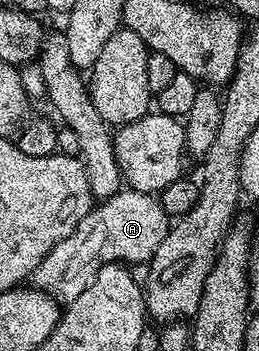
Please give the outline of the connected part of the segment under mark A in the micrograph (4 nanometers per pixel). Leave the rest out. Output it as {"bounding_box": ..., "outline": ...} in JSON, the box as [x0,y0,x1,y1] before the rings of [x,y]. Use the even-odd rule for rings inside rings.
{"bounding_box":[32,190,172,302],"outline":[[[123,190],[106,200],[95,203],[90,213],[81,220],[36,266],[32,277],[33,287],[46,292],[59,302],[69,302],[80,298],[84,290],[96,278],[98,271],[105,264],[123,263],[145,265],[156,254],[156,246],[164,242],[164,234],[168,234],[172,220],[162,209],[162,205],[148,192]]]}

